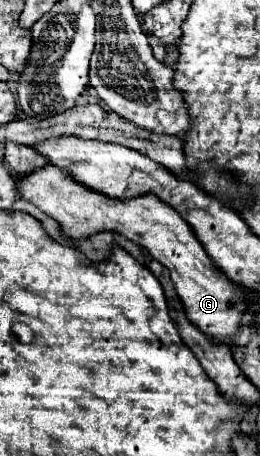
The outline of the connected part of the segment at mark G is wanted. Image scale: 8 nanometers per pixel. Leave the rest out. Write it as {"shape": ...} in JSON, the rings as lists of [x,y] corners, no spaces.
{"shape":[[[46,164],[32,174],[18,176],[16,186],[24,200],[32,202],[42,212],[60,222],[64,232],[72,238],[90,236],[100,230],[112,230],[134,240],[170,270],[176,294],[180,296],[190,322],[194,322],[214,342],[230,344],[238,334],[240,318],[244,314],[242,296],[234,292],[234,288],[230,288],[230,280],[216,270],[212,258],[206,254],[186,220],[182,220],[182,216],[158,196],[142,194],[130,200],[116,200],[76,182],[70,172],[56,168],[54,164]]]}

